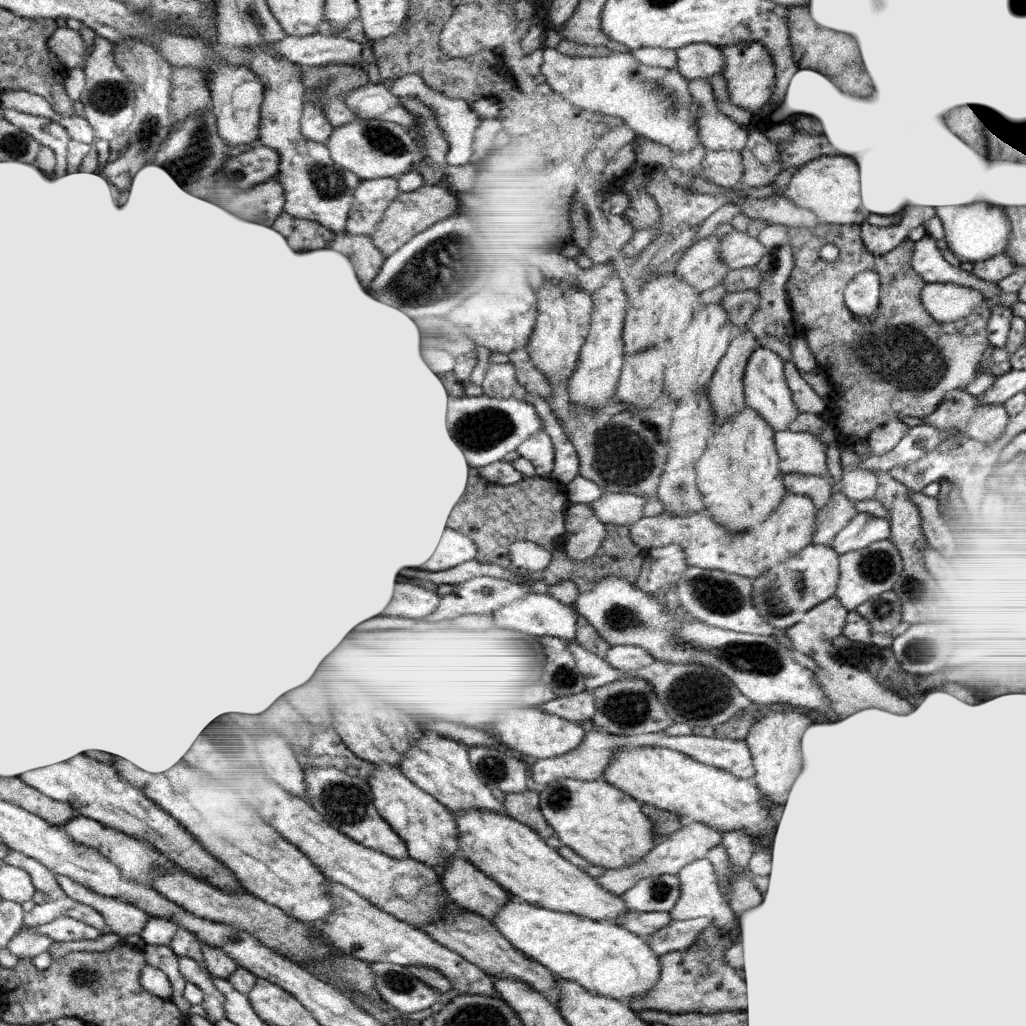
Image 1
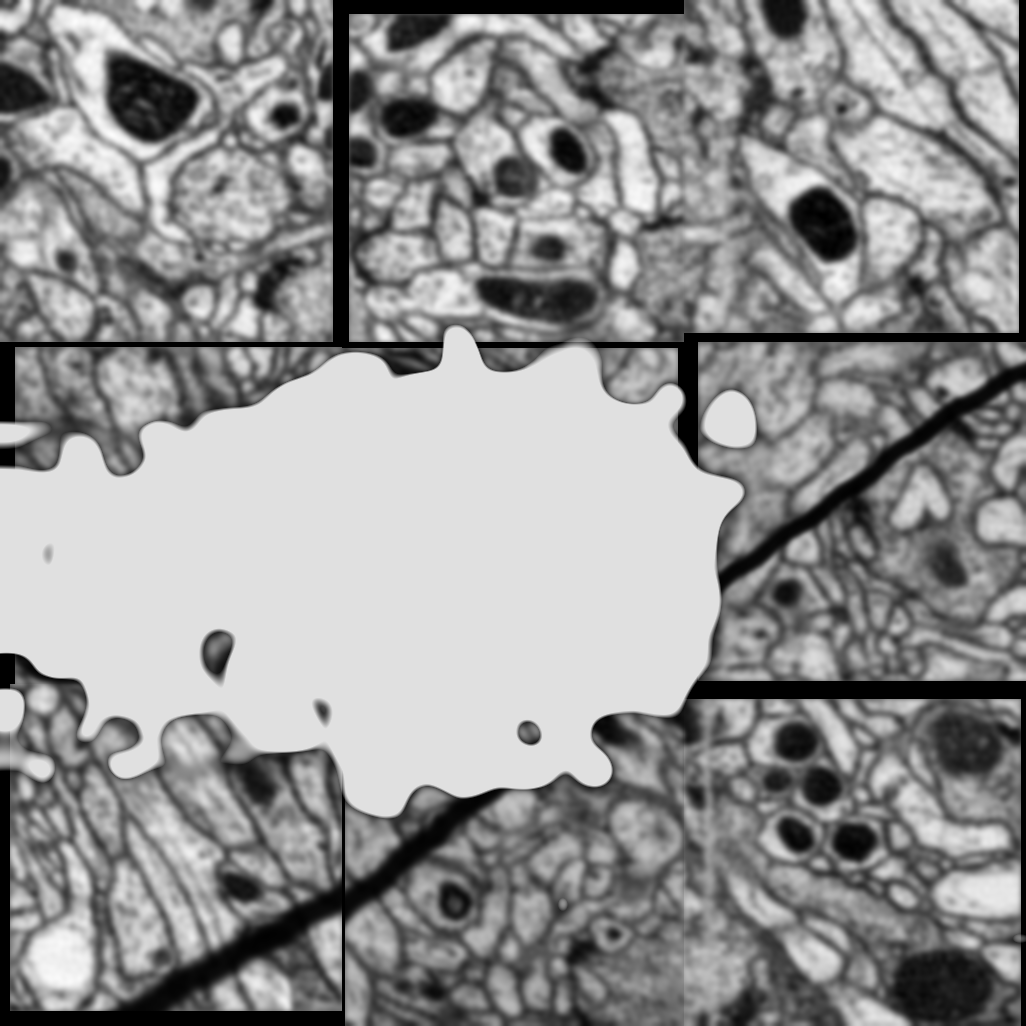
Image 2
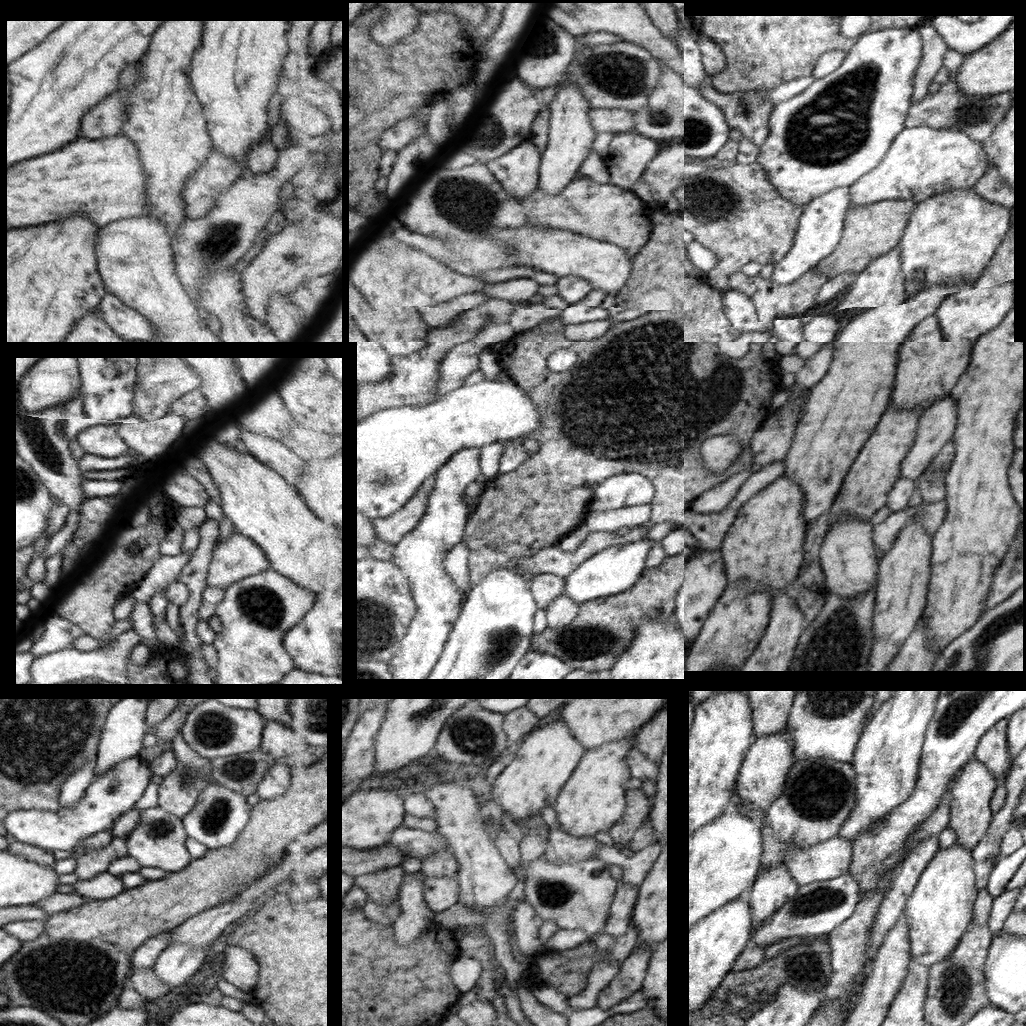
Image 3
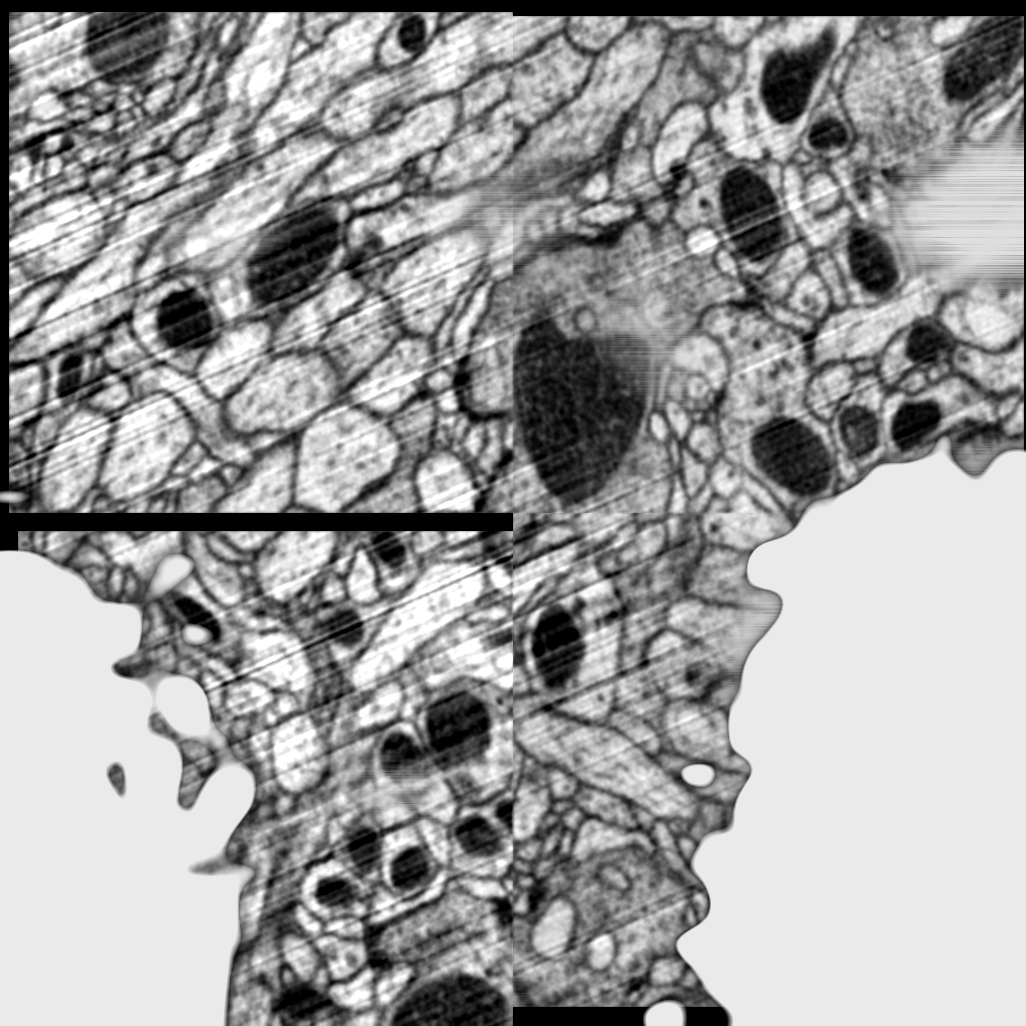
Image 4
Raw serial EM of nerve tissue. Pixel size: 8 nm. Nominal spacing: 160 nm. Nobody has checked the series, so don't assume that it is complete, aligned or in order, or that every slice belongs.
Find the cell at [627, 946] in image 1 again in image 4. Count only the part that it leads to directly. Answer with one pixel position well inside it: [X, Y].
[152, 429]

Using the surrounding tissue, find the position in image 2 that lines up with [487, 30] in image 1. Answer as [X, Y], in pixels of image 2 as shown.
[711, 87]

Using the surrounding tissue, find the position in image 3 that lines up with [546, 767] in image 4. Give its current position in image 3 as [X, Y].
[257, 541]

